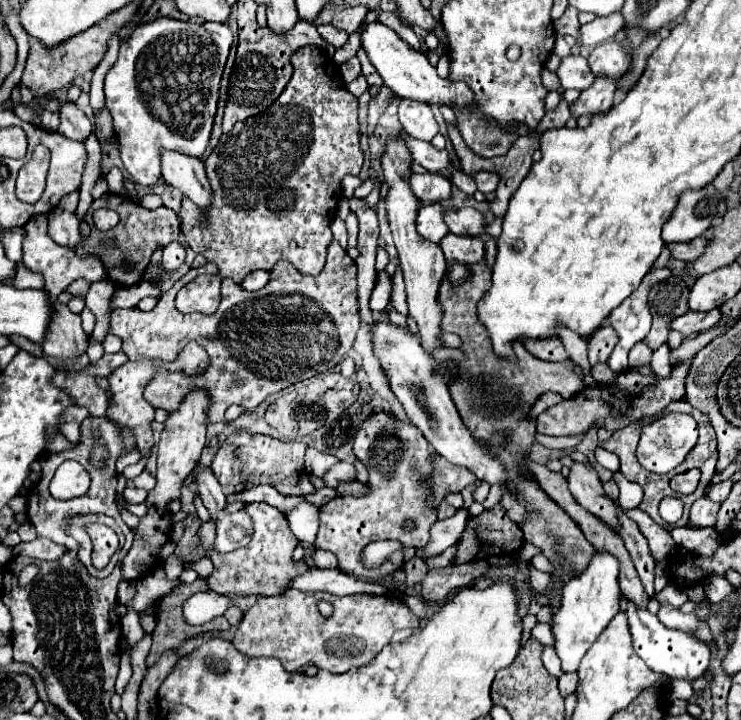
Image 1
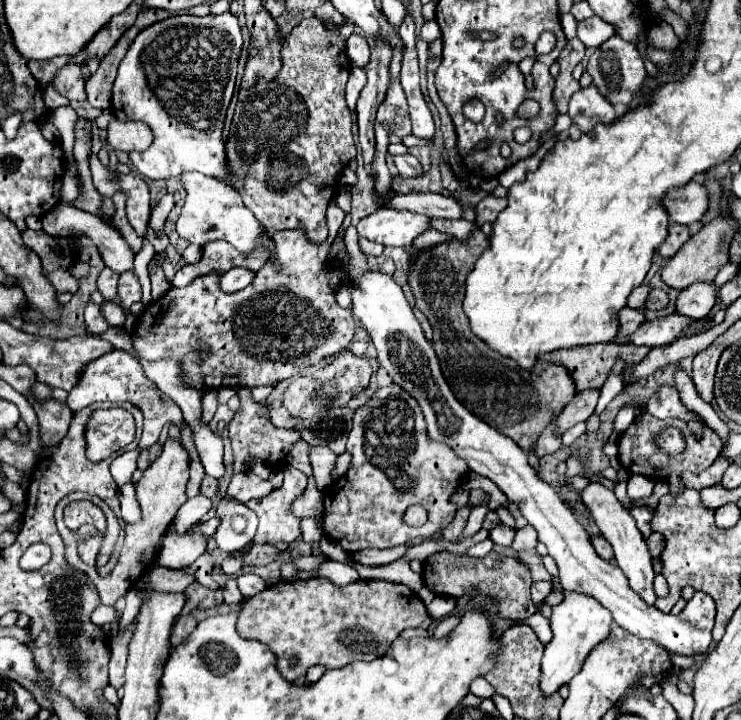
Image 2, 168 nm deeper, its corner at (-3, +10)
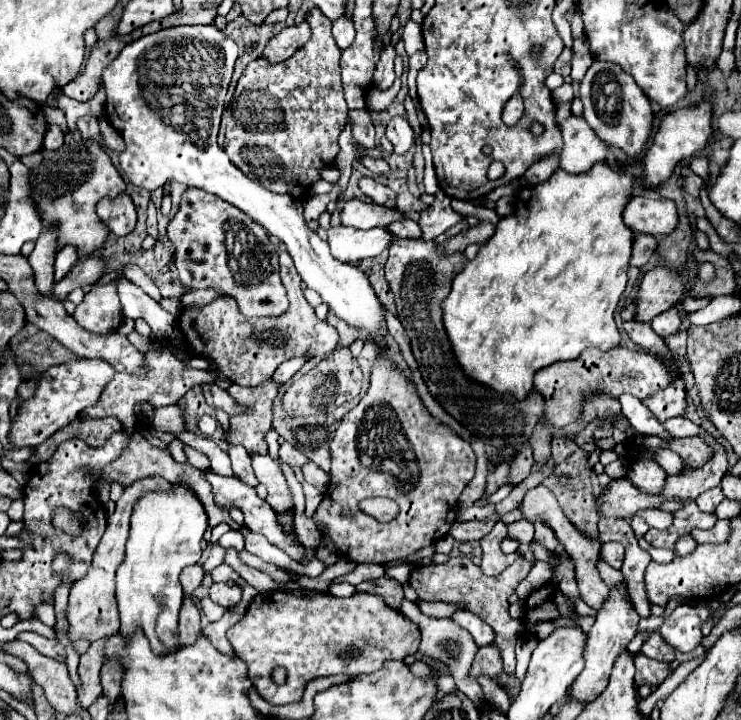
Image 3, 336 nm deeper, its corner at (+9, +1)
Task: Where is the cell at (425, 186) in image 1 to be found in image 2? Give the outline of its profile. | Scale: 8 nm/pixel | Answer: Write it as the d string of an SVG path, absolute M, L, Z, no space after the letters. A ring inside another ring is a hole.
M412 154L394 156L394 164L396 164L396 168L398 168L402 178L414 178L414 176L422 174L422 164Z

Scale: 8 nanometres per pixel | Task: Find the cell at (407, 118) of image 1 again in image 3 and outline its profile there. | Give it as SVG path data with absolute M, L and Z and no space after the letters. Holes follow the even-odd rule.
M392 117L386 127L386 137L394 147L394 153L406 153L414 143L414 131L404 117Z

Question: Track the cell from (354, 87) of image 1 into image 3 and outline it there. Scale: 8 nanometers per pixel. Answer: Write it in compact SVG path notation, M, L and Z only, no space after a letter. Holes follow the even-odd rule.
M344 13L344 17L338 17L334 23L332 23L332 35L338 43L340 49L346 49L352 45L354 41L354 25L352 25L352 19L348 13Z

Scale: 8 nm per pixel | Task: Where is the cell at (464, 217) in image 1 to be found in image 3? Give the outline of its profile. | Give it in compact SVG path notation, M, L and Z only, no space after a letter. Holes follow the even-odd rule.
M350 199L344 203L340 213L340 223L354 229L372 229L386 227L392 221L404 219L406 215L398 209L388 209L376 203L366 203L362 199Z

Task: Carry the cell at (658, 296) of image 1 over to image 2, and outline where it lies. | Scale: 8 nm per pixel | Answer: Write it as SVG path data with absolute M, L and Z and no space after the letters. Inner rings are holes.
M654 288L646 300L646 308L648 310L664 310L670 302L670 296L668 296L668 290L662 290L662 288Z

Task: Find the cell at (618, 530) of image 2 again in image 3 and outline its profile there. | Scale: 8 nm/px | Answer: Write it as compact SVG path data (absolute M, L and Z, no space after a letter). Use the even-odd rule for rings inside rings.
M624 587L618 589L610 589L610 597L608 601L602 605L602 609L598 611L596 623L588 633L588 641L586 641L586 665L582 669L582 673L576 677L576 681L572 683L572 689L568 691L568 697L576 699L576 701L584 701L590 703L594 701L608 685L608 677L612 673L612 665L618 657L618 653L622 649L628 647L630 639L636 635L636 627L638 627L638 613L632 607L632 603L624 597L626 591Z

